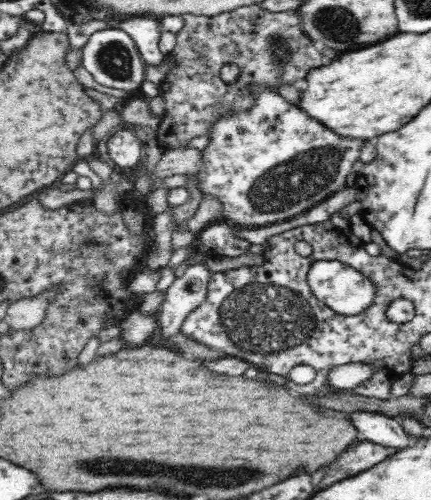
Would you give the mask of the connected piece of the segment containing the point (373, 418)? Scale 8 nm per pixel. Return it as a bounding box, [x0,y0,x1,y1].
[347,410,415,449]

